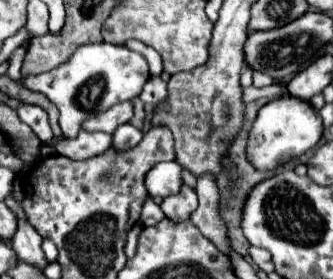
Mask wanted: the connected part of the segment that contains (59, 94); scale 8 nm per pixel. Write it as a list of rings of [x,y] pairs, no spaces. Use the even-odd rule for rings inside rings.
[[[108,42],[84,44],[70,56],[68,62],[56,66],[50,72],[26,76],[24,86],[32,92],[40,92],[56,104],[60,112],[60,128],[64,136],[74,138],[82,130],[82,122],[92,114],[104,112],[110,106],[132,100],[142,92],[142,86],[150,78],[148,62],[142,54],[130,52],[124,46],[114,46]]]

